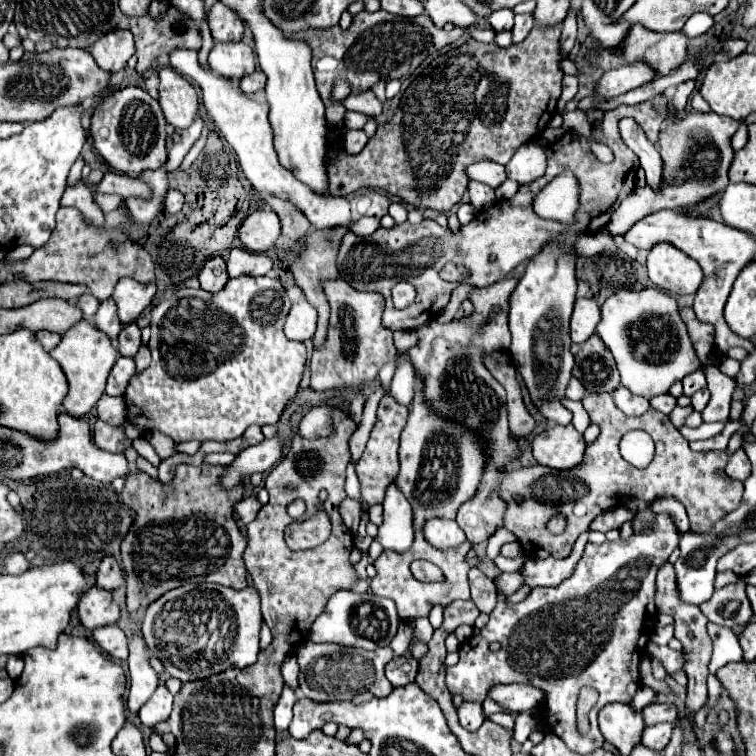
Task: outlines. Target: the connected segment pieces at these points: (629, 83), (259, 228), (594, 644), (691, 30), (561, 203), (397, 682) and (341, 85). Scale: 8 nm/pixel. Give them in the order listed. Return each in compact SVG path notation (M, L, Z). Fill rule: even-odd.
M635 61L631 65L623 65L619 69L607 71L601 77L595 93L603 95L603 97L617 97L617 95L623 95L631 89L651 83L655 77L657 77L657 73L653 71L653 67L649 67L643 61Z
M257 209L245 217L239 227L239 241L245 249L253 253L265 253L271 249L281 233L281 223L277 215L269 209Z
M659 513L655 515L653 521L647 521L641 529L641 533L633 533L629 539L617 539L617 541L605 541L603 545L593 545L589 543L585 547L585 555L581 557L581 563L577 563L575 567L575 575L567 579L567 583L561 583L561 587L551 587L551 589L545 589L545 587L537 587L531 591L531 595L521 601L521 603L509 603L507 597L503 593L497 593L497 607L493 609L493 613L489 615L489 623L477 631L471 639L467 639L461 649L459 649L459 663L455 667L449 667L447 669L447 687L451 691L451 695L455 693L461 693L463 699L469 699L469 701L482 703L486 697L489 688L495 684L506 683L527 683L527 685L533 685L533 687L541 687L545 693L547 693L547 725L565 741L565 745L575 751L575 753L591 753L595 749L599 749L603 745L603 735L599 731L599 725L597 725L597 715L599 711L609 705L609 703L631 703L631 699L635 697L635 691L639 687L639 671L637 671L637 665L639 661L643 659L645 655L645 649L647 649L647 643L649 643L649 637L653 633L653 619L657 615L657 609L655 609L655 575L659 571L661 565L667 563L669 555L677 549L679 545L679 531L677 531L677 525L673 523L671 515L667 513ZM581 687L593 687L597 693L599 693L599 699L595 703L595 707L589 711L589 731L587 733L581 733L579 727L577 727L577 693Z
M695 13L687 19L685 27L683 27L683 33L687 37L697 37L697 35L703 35L707 33L711 27L713 27L713 17L711 15L705 15L705 13Z
M571 171L553 177L535 197L533 211L547 221L571 225L579 209L579 181Z
M395 657L385 667L385 675L393 687L403 687L413 683L417 671L419 671L419 663L413 657Z
M339 79L337 83L333 83L331 99L333 99L333 101L343 101L349 93L351 93L351 85L349 85L345 79Z

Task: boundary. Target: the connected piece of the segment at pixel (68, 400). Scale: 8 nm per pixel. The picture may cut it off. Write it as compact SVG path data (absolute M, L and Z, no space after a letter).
M81 319L69 331L65 331L61 343L49 355L61 365L61 369L69 381L69 393L63 401L65 411L71 413L73 417L85 417L93 409L93 405L99 401L99 397L103 395L107 375L109 375L111 367L115 365L119 351L113 347L111 339L101 329L97 329L95 325Z

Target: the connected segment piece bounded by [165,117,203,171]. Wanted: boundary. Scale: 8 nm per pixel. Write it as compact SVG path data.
M197 117L189 129L175 129L173 131L173 135L171 135L173 145L169 149L169 157L167 157L167 163L165 163L165 167L169 171L177 171L179 169L183 157L189 153L193 143L199 139L201 127L203 127L203 119Z

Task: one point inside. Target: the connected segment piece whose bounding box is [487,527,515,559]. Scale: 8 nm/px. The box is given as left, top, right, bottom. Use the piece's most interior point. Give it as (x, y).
(501, 536)

